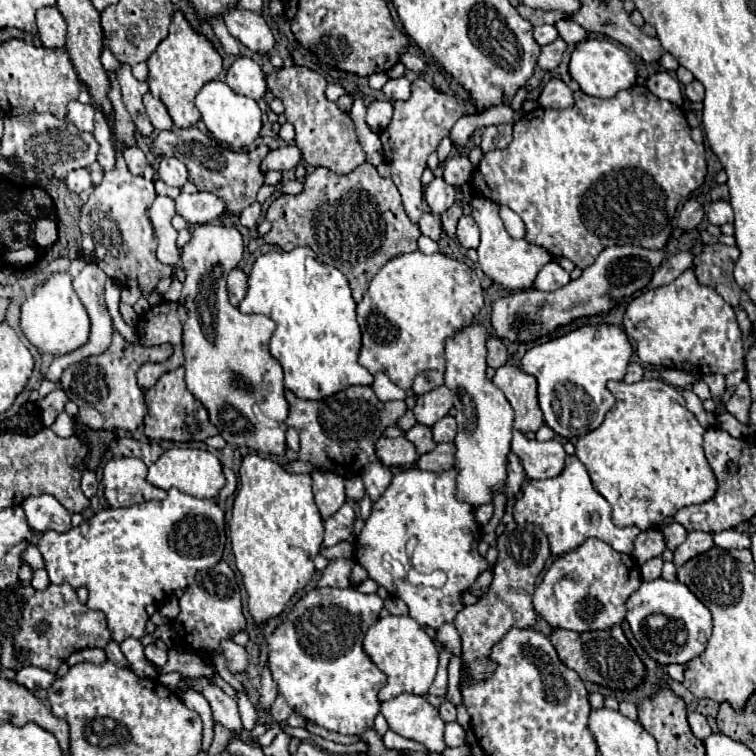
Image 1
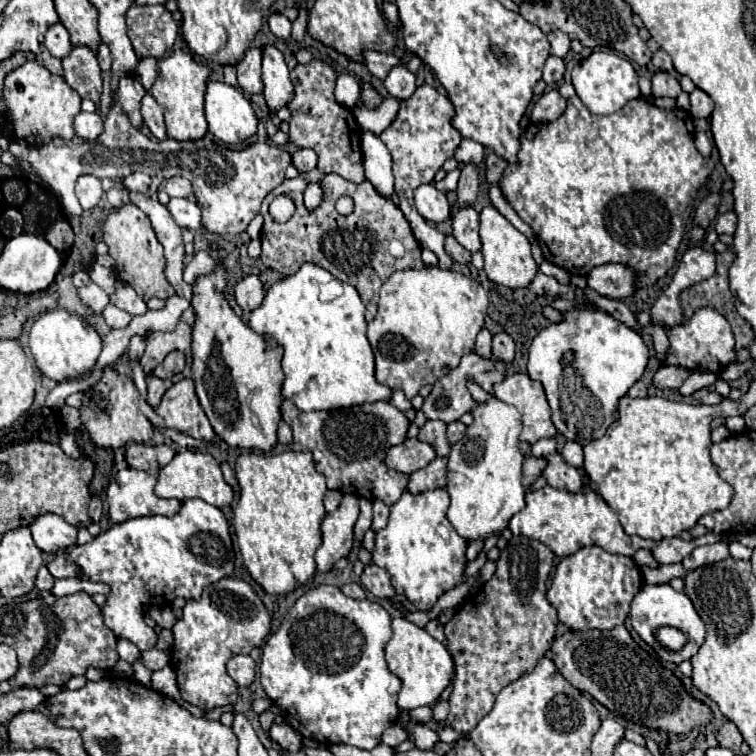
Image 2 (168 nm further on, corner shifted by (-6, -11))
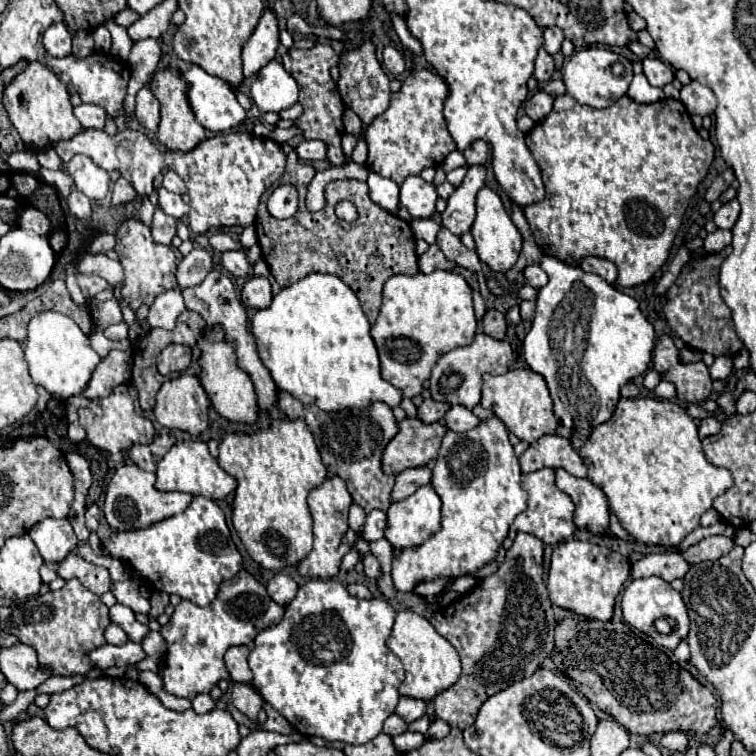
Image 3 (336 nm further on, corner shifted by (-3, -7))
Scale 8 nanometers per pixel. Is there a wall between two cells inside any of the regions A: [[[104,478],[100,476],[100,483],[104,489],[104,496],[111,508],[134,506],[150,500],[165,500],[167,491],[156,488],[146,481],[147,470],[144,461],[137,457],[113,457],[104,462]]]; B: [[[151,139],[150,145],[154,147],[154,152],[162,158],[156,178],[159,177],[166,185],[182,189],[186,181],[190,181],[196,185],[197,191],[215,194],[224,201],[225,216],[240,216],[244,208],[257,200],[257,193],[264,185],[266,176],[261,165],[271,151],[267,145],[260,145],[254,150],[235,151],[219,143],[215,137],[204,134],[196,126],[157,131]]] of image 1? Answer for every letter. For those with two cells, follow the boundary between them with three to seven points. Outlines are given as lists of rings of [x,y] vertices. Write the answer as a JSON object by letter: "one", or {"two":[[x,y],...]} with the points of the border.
{"A":"one","B":{"two":[[162,158],[172,156],[178,159],[185,166],[189,180]]}}

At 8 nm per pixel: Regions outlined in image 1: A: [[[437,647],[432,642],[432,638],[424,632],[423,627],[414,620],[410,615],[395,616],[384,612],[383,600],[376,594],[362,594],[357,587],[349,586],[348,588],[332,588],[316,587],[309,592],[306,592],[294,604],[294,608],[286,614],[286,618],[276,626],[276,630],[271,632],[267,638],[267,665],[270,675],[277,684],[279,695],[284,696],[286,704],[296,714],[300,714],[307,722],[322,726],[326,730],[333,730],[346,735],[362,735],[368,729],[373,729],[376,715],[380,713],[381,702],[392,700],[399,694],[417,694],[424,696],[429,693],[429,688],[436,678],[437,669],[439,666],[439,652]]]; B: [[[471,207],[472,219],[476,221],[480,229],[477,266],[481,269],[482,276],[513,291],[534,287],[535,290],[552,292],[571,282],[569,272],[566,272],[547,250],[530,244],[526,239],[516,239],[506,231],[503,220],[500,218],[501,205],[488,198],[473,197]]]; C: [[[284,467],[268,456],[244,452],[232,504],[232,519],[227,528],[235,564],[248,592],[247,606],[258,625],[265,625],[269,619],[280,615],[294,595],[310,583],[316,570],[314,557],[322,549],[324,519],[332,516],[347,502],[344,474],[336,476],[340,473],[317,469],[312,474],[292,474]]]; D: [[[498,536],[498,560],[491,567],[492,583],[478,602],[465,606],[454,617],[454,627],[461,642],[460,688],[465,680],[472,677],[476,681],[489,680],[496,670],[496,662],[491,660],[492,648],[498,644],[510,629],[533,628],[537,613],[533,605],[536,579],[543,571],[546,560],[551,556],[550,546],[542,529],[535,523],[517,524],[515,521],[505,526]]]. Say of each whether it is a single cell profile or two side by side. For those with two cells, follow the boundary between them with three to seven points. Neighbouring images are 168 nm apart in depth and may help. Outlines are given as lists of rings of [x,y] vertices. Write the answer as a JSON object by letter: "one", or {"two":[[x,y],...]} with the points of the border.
{"A":{"two":[[384,613],[365,632],[362,641],[369,659],[387,678],[377,693],[380,702]]},"B":{"two":[[553,260],[548,261],[535,274],[532,281],[533,286]]},"C":{"two":[[311,474],[313,500],[323,519]]},"D":"one"}

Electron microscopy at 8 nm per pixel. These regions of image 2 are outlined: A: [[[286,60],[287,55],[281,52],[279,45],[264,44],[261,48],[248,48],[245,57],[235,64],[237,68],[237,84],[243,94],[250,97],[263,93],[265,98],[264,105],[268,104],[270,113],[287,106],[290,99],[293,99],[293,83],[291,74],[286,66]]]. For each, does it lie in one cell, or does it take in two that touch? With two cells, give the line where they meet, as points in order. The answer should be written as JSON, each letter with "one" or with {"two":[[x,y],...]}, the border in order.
{"A":{"two":[[261,48],[260,69],[263,92]]}}

